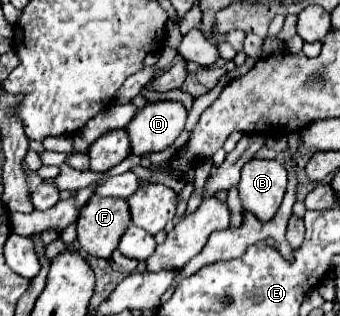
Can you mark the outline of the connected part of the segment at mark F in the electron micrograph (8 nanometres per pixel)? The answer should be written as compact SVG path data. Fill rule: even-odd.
M90 197L78 217L78 243L94 257L108 259L130 225L130 209L118 197Z

